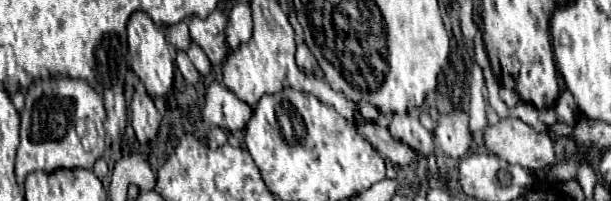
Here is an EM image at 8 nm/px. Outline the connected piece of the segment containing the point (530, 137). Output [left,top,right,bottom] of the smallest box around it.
[485,119,555,169]

